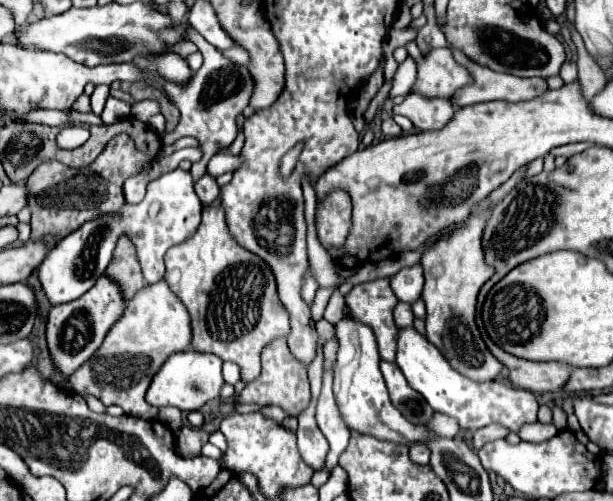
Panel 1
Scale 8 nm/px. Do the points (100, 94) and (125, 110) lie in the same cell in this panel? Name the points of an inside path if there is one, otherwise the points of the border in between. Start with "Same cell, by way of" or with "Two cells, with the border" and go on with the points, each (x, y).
Two cells, with the border (100, 116), (102, 110), (104, 110), (105, 103), (106, 100), (109, 98), (109, 95)

